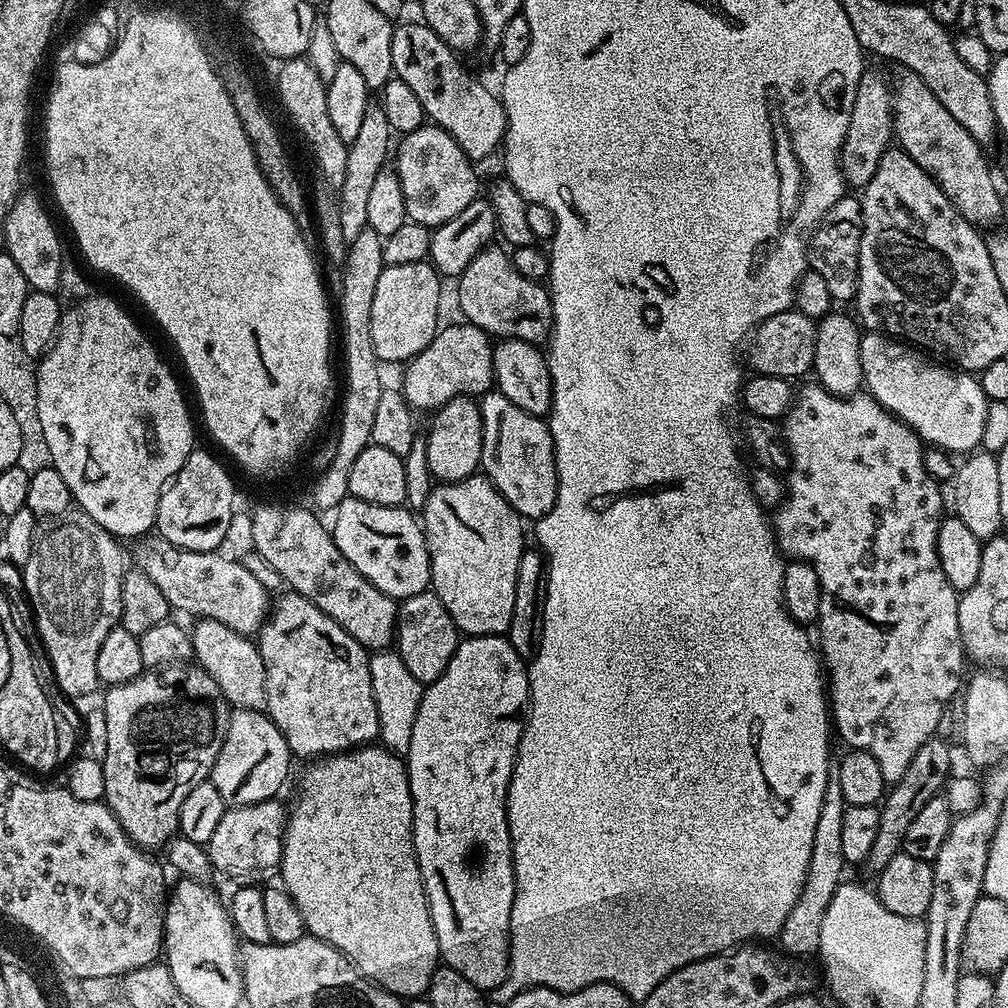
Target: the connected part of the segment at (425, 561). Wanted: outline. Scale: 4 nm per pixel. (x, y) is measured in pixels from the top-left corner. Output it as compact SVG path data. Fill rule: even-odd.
M347 495L334 509L336 521L330 524L332 540L338 546L342 558L362 574L382 594L399 602L414 594L429 591L432 582L428 543L424 541L424 530L407 507L378 506L362 502Z

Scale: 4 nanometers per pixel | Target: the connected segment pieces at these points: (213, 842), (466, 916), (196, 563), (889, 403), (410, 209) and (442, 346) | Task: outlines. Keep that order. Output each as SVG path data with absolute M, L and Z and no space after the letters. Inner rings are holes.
M279 799L263 800L257 804L237 804L229 807L222 814L222 822L214 829L214 835L206 845L208 857L213 869L221 872L228 880L233 880L236 886L264 886L271 876L280 871L280 860L284 856L284 826L286 823L285 805L279 804Z
M507 635L461 639L446 670L423 689L406 753L412 795L412 849L416 851L440 954L447 967L458 970L466 982L481 990L494 990L508 977L508 927L516 893L508 829L508 783L516 764L516 747L524 733L522 713L529 704L526 660L514 650Z
M162 539L155 541L152 556L142 564L142 571L162 590L166 602L176 611L189 612L192 618L217 620L230 630L252 638L259 633L270 611L270 593L246 570L239 559L223 556L223 551L191 552Z
M882 332L861 335L860 357L867 395L910 426L925 445L953 454L971 454L981 447L990 402L973 373L945 366Z
M425 122L413 132L405 132L399 137L400 145L395 145L396 165L394 171L402 186L406 202L408 220L422 224L429 230L435 230L450 218L462 214L470 202L478 199L476 192L476 172L473 161L446 134L446 130L437 128L431 122Z
M467 322L441 327L430 346L406 365L401 391L411 407L436 411L446 402L458 396L481 396L493 389L493 343L487 332Z

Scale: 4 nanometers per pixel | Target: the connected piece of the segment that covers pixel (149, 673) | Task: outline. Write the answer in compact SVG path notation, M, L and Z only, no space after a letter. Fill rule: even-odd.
M195 662L145 670L130 682L113 684L105 692L108 693L102 701L106 718L106 758L102 762L106 774L104 800L136 845L145 850L163 849L180 827L178 814L182 798L186 798L196 784L211 777L228 729L229 702L218 682Z

